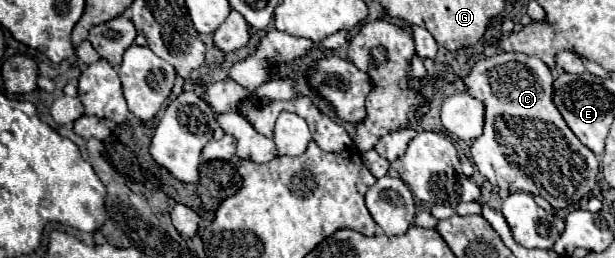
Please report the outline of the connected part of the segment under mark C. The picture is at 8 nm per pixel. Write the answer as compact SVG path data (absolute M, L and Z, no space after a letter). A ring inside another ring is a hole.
M499 53L493 57L479 59L465 77L457 77L447 63L425 59L427 75L423 79L413 79L413 89L423 89L427 83L435 81L463 81L465 91L485 103L485 129L483 135L471 145L471 161L479 169L479 173L495 187L499 187L505 193L513 191L527 191L531 195L541 195L547 199L557 211L569 205L577 205L597 183L597 171L599 163L595 153L587 149L573 133L567 129L567 123L563 121L559 109L555 109L553 97L553 75L551 69L537 57L523 55L523 53Z

